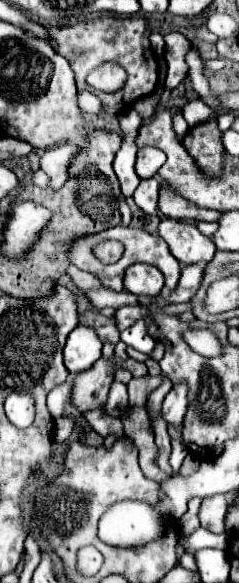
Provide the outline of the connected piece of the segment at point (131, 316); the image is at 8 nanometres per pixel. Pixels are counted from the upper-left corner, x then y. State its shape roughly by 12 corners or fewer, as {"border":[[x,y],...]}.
{"border":[[124,306],[116,310],[120,330],[151,312],[144,306]]}

